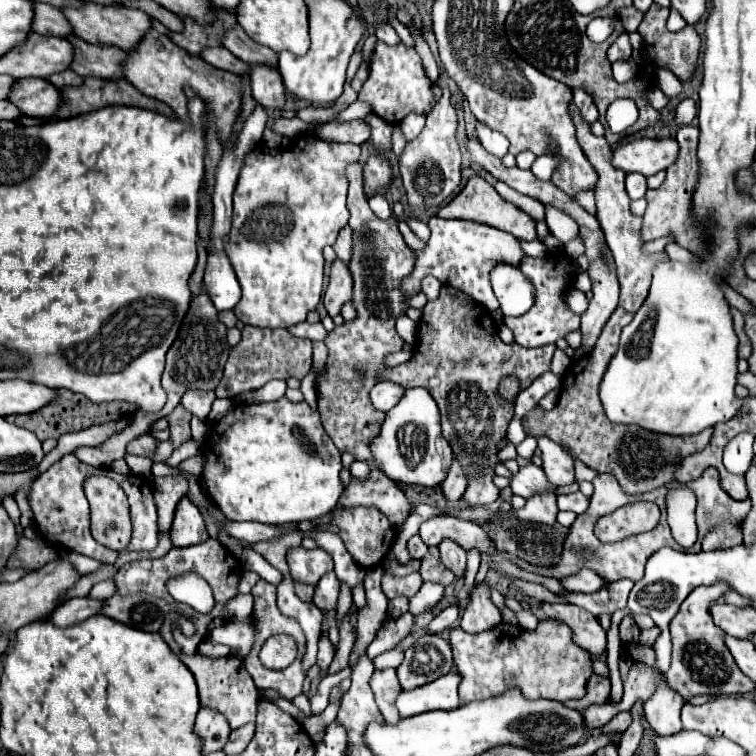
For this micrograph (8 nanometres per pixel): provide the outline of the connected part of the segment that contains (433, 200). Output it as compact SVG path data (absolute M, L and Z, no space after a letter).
M438 77L436 83L442 89L442 97L432 109L432 113L426 117L426 125L422 133L410 141L400 157L400 175L404 181L404 189L408 193L408 203L418 209L432 209L440 207L448 201L450 193L460 185L460 163L462 153L456 139L458 129L458 115L456 107L452 103L452 93L448 89L448 81Z

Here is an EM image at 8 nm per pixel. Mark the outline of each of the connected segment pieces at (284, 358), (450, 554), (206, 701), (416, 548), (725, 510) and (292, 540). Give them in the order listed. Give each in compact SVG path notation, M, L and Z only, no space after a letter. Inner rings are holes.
M244 327L242 339L236 347L230 349L228 363L224 367L224 375L220 385L216 387L218 397L236 397L244 391L256 391L264 387L272 379L304 379L312 367L312 341L294 337L288 329L258 329L258 327Z
M444 539L440 545L440 557L442 557L442 563L454 571L456 575L464 575L466 571L466 551L452 539Z
M170 613L160 629L162 639L170 645L170 649L174 649L178 653L178 657L186 663L186 667L192 671L196 683L198 683L198 695L200 695L200 703L202 705L210 705L212 709L218 709L230 723L232 729L238 729L250 721L256 719L256 705L260 699L260 693L252 681L252 677L248 675L248 671L244 669L242 661L234 655L224 657L224 659L216 659L216 657L206 657L202 653L194 653L194 655L186 655L178 649L178 643L172 637L172 625L176 623L176 615Z
M414 535L414 537L408 541L408 553L410 553L414 559L422 559L422 557L428 553L428 545L424 545L418 535Z
M708 467L702 477L688 481L686 487L694 489L698 497L696 505L696 523L698 523L698 541L689 552L701 551L702 537L708 533L716 523L724 519L742 521L750 511L750 501L734 501L720 485L720 473L714 467Z
M288 533L288 535L282 535L280 539L274 539L270 543L256 543L252 545L254 551L266 555L268 563L278 567L280 571L288 573L288 565L286 565L286 551L292 549L292 547L298 547L302 541L302 537L298 533Z

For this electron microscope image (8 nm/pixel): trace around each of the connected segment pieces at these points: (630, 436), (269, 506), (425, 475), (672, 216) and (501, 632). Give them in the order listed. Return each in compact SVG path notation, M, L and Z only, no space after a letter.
M616 307L608 323L604 325L596 347L582 359L572 361L562 377L562 391L552 411L543 411L537 404L523 419L523 426L528 435L538 437L538 433L546 433L552 441L560 445L568 445L574 455L584 461L590 469L598 473L616 475L624 493L646 493L666 485L674 477L670 475L670 451L672 451L672 469L686 457L686 439L684 437L666 437L654 435L646 429L638 429L636 425L614 425L604 417L600 399L598 399L598 383L610 357L618 349L618 337L624 325L632 321L634 313Z
M282 397L270 403L234 407L212 427L210 441L204 445L202 455L202 481L210 499L230 521L256 521L270 525L312 521L328 515L342 495L340 451L324 431L320 415L312 411L306 401L292 403Z
M422 387L404 391L398 405L394 405L386 413L380 433L372 437L368 445L378 469L384 471L384 475L390 477L392 481L400 483L436 487L444 481L452 461L452 449L440 433L438 405L434 405L430 391Z
M686 125L678 131L676 135L676 141L680 145L680 153L678 153L678 159L674 165L670 165L666 169L666 181L662 183L662 187L658 187L656 191L648 191L646 193L646 201L648 201L648 207L646 207L646 213L644 213L644 225L642 225L642 237L644 241L652 241L656 237L662 237L662 235L674 235L676 237L676 243L690 249L692 253L700 255L706 253L706 229L698 229L698 223L690 223L690 217L692 217L692 211L694 211L694 191L696 191L696 185L698 185L698 177L700 177L700 161L698 161L698 155L696 155L696 149L698 149L698 137L700 137L700 131L698 127L692 127L692 125Z
M550 619L542 621L536 631L524 631L522 627L500 623L486 633L472 635L454 627L450 629L450 647L454 653L454 665L462 677L458 687L462 705L498 697L508 689L520 689L528 701L582 699L586 693L586 681L592 675L590 655L574 645L566 625Z

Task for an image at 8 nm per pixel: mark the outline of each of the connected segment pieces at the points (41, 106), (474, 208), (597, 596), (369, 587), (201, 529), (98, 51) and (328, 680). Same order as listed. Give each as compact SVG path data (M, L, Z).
M46 79L14 81L8 99L28 117L54 117L60 105L60 91Z
M472 175L466 183L466 187L448 203L444 205L442 209L436 211L436 217L444 217L444 219L472 219L472 221L480 221L480 223L486 223L486 225L492 225L500 231L506 231L506 233L512 233L514 237L518 239L526 239L526 241L532 241L536 239L536 233L534 233L534 219L528 217L526 213L518 211L516 205L510 205L508 201L504 201L490 183L486 183L480 175Z
M622 579L616 583L608 583L600 591L590 593L590 595L588 593L564 593L560 597L578 607L586 607L592 615L598 617L602 613L614 613L616 609L626 607L626 599L628 599L632 585L634 585L632 581Z
M380 565L370 567L366 572L363 584L368 605L362 611L358 611L358 641L354 643L354 649L350 655L350 665L354 665L354 653L358 653L358 649L364 649L372 643L372 639L376 637L376 631L380 629L382 619L386 615L388 601L380 589L382 573L384 573L384 569Z
M182 497L182 501L178 503L174 523L170 529L170 539L172 539L172 547L176 549L192 547L208 539L204 517L188 497Z
M66 37L74 47L74 61L70 69L78 73L80 77L92 75L92 77L122 77L122 61L124 51L112 45L92 45L78 37Z
M347 667L334 675L328 675L320 682L314 697L309 698L311 712L314 715L321 714L329 704L331 689L343 679L350 678L351 669Z

